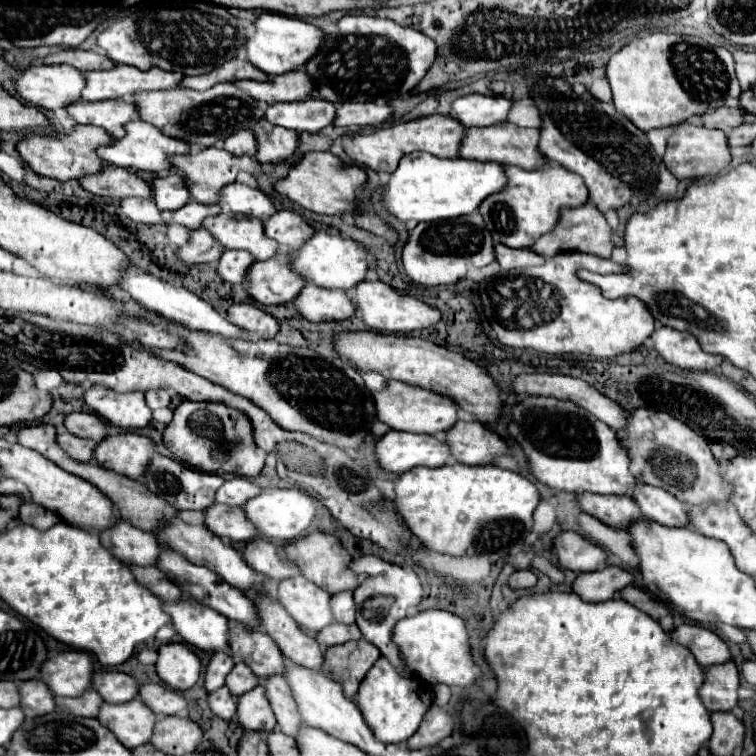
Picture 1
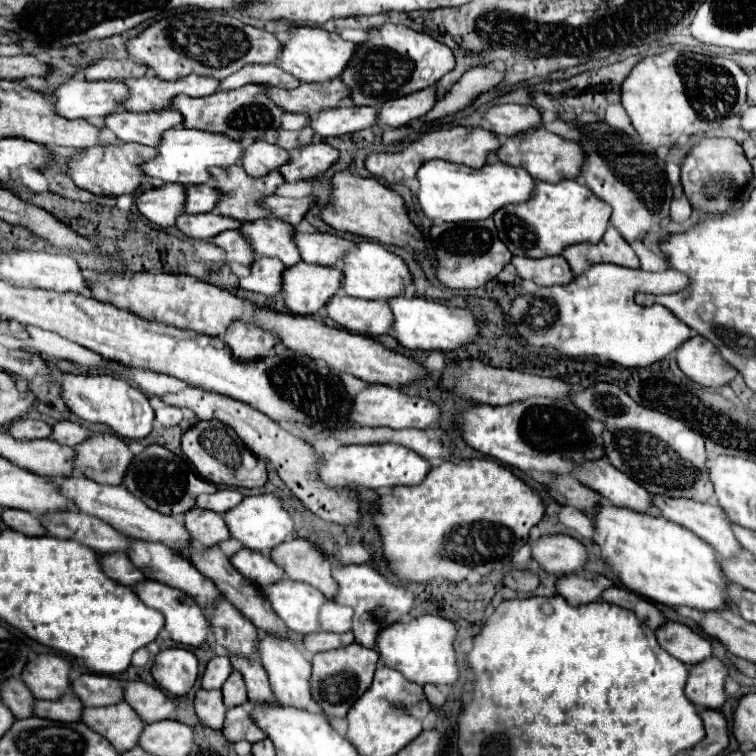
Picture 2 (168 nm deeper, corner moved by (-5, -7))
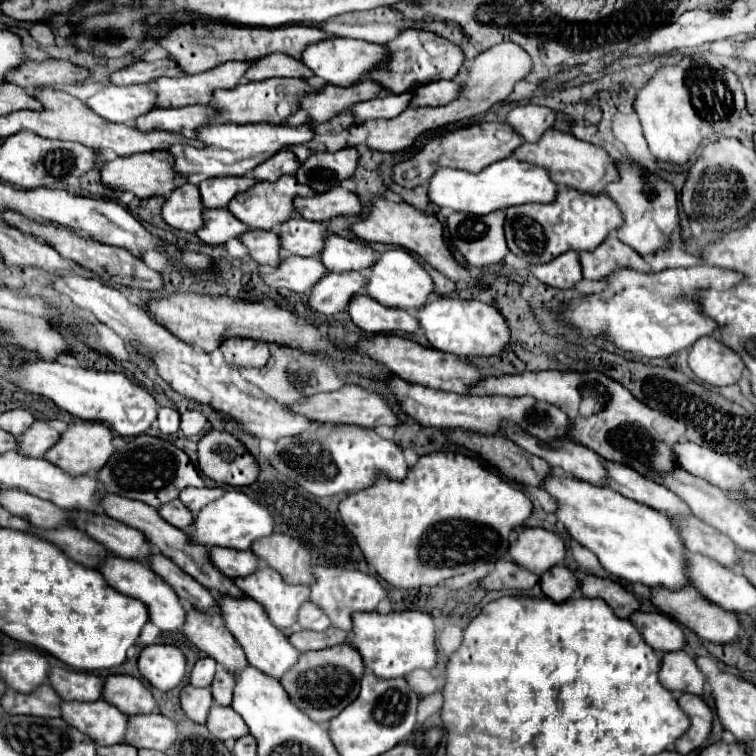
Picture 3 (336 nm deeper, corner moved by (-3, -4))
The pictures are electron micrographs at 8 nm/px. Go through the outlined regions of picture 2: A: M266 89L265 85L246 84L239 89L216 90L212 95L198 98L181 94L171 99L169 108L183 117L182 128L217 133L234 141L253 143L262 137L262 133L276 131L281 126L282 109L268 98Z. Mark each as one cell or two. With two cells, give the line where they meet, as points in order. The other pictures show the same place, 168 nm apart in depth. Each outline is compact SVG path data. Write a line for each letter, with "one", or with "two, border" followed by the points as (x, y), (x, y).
A: one

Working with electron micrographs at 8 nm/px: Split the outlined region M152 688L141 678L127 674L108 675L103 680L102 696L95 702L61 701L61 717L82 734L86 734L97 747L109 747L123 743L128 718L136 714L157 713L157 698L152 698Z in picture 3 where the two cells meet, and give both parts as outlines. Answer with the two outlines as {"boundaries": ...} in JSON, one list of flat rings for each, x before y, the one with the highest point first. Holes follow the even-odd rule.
{"boundaries":[[[112,674,103,680,101,700,118,707,118,710,129,717,134,717,136,714,157,713,157,698,152,698,150,692,154,693,141,678,127,674]],[[105,700,95,702,61,701,61,717,82,734,86,734,97,747,123,743,129,716]]]}

